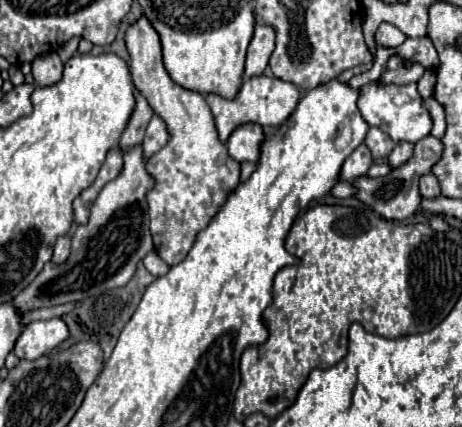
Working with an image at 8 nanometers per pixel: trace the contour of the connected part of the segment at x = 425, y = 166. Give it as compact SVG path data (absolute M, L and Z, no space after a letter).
M426 136L420 142L416 142L414 148L414 158L410 158L404 166L392 170L388 176L380 176L380 178L370 178L368 174L360 176L354 180L354 188L356 188L356 198L366 204L368 208L372 208L376 214L380 214L386 220L406 220L410 218L418 206L420 206L420 192L418 192L418 178L420 174L428 174L430 166L434 162L438 162L442 154L442 146L440 140L434 136Z

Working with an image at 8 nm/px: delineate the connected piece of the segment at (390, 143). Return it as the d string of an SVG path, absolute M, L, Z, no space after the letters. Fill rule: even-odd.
M370 128L364 144L370 148L372 158L386 158L392 152L392 148L396 146L396 142L386 132L382 132L380 128Z

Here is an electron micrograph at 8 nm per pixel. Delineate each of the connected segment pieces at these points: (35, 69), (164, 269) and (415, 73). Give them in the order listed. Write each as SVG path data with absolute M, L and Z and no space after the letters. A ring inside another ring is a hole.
M56 52L42 54L40 58L36 58L32 62L32 74L34 74L34 80L38 86L52 86L52 84L60 82L62 70L64 70L64 62L60 60L60 56Z
M152 250L144 260L144 266L146 266L146 270L150 272L150 274L154 274L154 276L164 276L164 274L168 274L168 270L170 270L170 266Z
M390 58L380 80L382 82L396 82L396 84L408 84L408 82L418 82L420 76L424 74L420 64L404 64L398 58Z

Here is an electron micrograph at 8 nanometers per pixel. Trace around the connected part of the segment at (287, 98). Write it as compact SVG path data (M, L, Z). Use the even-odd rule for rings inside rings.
M254 76L254 78L244 80L244 84L242 84L242 88L240 88L240 92L236 94L234 100L226 100L226 98L216 96L216 94L206 94L206 102L208 102L208 106L214 114L220 142L226 144L230 134L236 128L240 128L242 124L256 122L260 126L280 126L292 114L292 110L298 106L300 90L294 84L278 80L278 78Z

